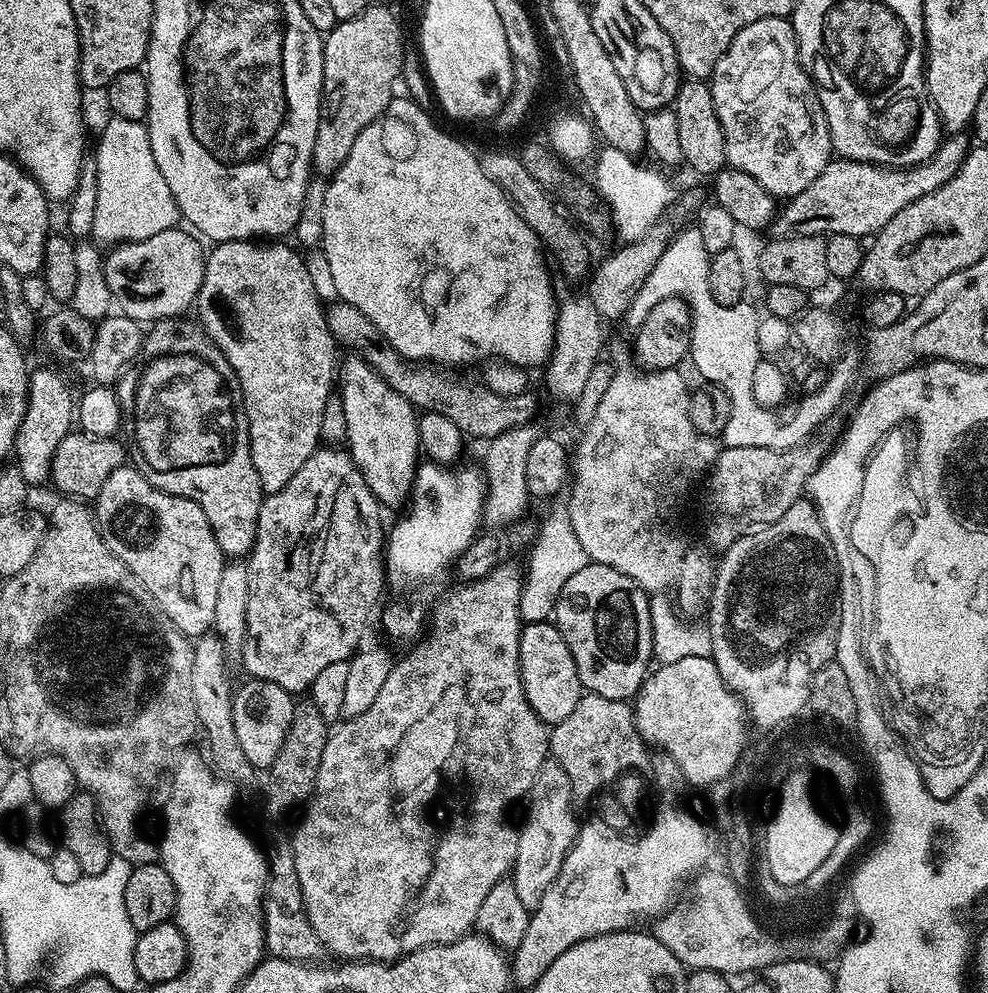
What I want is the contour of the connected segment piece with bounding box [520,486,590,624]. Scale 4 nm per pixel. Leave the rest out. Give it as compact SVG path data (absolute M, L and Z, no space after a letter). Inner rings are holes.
M564 487L554 497L547 501L548 513L540 524L540 529L535 529L534 539L527 549L528 569L523 569L524 585L520 595L520 618L524 624L533 624L548 620L555 613L556 603L562 594L562 586L582 570L590 561L578 533L574 531L574 522L570 522L570 494L571 487Z

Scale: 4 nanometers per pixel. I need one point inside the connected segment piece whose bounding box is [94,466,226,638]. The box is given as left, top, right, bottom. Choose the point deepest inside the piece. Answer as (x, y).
(164, 539)

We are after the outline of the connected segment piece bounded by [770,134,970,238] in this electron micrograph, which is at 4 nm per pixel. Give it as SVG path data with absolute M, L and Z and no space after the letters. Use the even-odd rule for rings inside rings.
M952 134L941 143L936 149L927 164L916 164L912 168L885 168L882 164L867 164L861 160L846 160L843 158L833 158L828 161L826 170L806 186L797 196L791 197L788 204L777 213L773 220L770 230L775 237L782 236L829 236L834 233L850 234L861 238L868 238L880 232L886 222L902 210L902 206L910 206L910 202L918 202L926 194L938 190L938 186L944 186L958 174L958 170L964 164L964 160L969 154L970 143L968 144L967 135Z

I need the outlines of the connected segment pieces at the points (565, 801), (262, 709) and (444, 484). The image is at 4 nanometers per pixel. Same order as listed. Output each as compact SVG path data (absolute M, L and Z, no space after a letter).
M545 760L526 797L528 809L524 812L524 821L519 821L518 824L518 854L510 873L512 885L514 890L518 890L522 906L530 910L536 909L538 902L542 902L542 894L546 894L554 878L558 878L558 870L562 870L562 862L566 862L566 854L576 840L578 819L572 813L573 800L570 777L566 775L566 770L562 770L556 760Z
M245 679L245 684L235 689L232 697L232 717L234 718L234 734L238 738L238 746L242 746L242 754L250 762L254 770L266 770L278 758L278 750L282 750L282 742L286 738L286 730L290 730L290 722L294 718L297 701L293 693L282 686L265 680Z
M421 463L406 504L408 513L393 528L391 525L387 533L386 588L400 596L400 600L392 600L385 606L384 628L396 640L415 641L425 631L433 607L432 592L443 590L448 576L450 580L450 569L481 531L486 491L484 474L479 467L460 467Z

